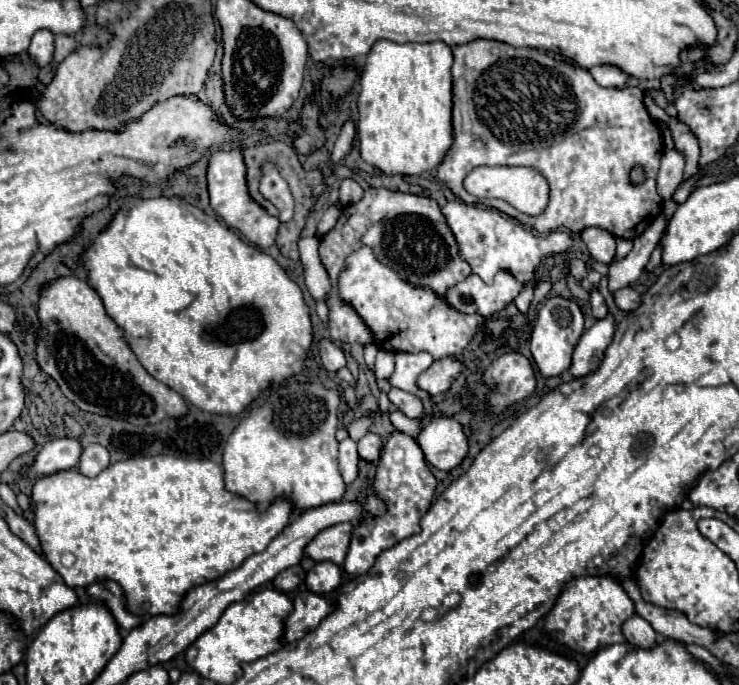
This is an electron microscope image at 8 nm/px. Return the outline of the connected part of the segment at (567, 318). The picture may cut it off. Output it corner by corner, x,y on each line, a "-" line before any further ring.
550,298
538,312
538,322
534,326
532,340
530,340
530,352
536,362
538,372
544,378
562,376
572,366
572,354
574,354
574,348
582,334
584,334
584,316
582,316
576,300

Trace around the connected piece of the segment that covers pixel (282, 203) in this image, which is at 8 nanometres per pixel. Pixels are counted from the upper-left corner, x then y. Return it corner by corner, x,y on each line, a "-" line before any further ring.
264,164
262,178
260,178
260,192
266,200
270,200
278,208
280,222
288,222
292,218
292,212
294,212
292,194
288,190
288,184
280,178
274,164

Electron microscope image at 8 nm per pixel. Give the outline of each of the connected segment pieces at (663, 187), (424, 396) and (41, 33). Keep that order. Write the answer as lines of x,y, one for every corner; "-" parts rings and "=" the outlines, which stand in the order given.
676,152
664,154
662,164
660,164
660,172
656,176
656,186
658,186
660,198
670,200
672,192
682,182
682,178
684,178
684,158
=
398,352
396,354
394,374
388,378
388,382
394,388
406,390
406,392
418,396
422,400
422,404
424,404
424,412
426,414
432,412
434,398
428,396
428,392
416,388
416,380
432,362
434,362
434,358
428,352
=
38,30
32,36
30,48
28,48
30,56
38,62
38,66
46,66
52,62
54,56
54,34
48,30

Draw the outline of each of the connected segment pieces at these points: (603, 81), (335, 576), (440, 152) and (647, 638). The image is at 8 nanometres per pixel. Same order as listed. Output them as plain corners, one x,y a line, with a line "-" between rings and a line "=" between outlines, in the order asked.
594,66
590,70
592,78
600,84
600,86
614,86
614,88
622,88
628,80
628,74
620,72
620,68
616,66
=
318,562
314,564
314,568
308,572
306,576
306,586
310,592
314,594
330,594
332,590
338,588
340,584
340,566
336,566
334,562
=
378,40
362,68
358,136
362,158
386,176
412,176
438,168
454,142
452,52
444,42
396,44
=
638,614
632,616
630,620
624,622
624,628
622,628
626,640
632,644
632,646
638,646
638,648
654,648
658,642
656,642
656,632
654,628
644,620
640,618

